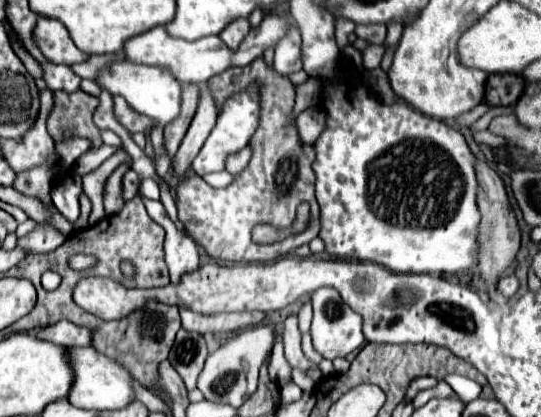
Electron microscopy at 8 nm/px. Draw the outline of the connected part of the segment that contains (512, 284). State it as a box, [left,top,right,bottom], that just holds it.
[498,276,518,298]

